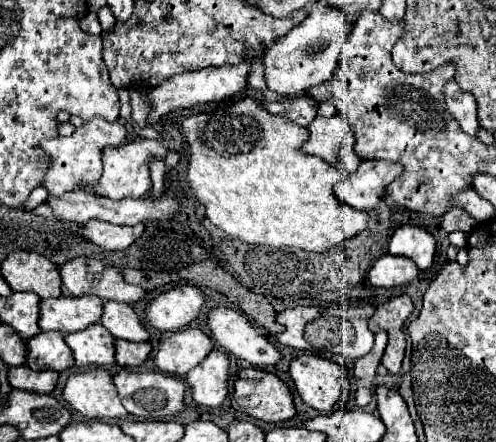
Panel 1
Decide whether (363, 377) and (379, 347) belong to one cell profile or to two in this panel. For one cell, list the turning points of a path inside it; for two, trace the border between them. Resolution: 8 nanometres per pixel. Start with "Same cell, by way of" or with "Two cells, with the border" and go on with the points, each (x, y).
Same cell, by way of (369, 362)

